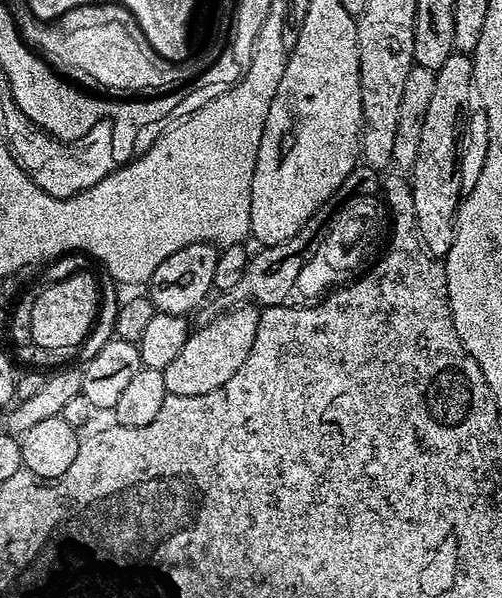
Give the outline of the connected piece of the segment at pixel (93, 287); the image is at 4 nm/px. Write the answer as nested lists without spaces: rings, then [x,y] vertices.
[[[72,273],[53,285],[41,288],[34,301],[31,312],[32,344],[38,347],[48,347],[50,351],[59,354],[63,349],[79,350],[96,322],[100,311],[100,286],[95,276],[88,273]]]

